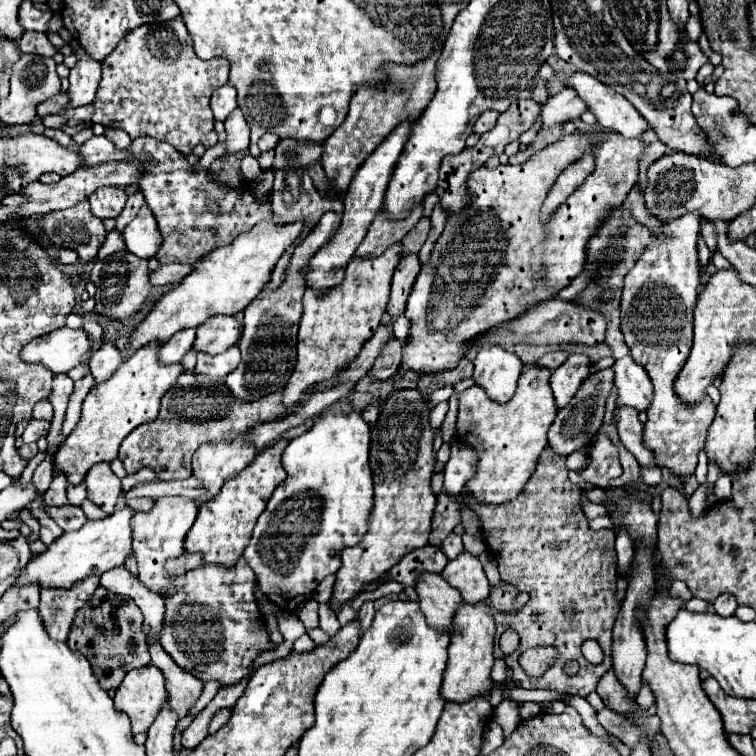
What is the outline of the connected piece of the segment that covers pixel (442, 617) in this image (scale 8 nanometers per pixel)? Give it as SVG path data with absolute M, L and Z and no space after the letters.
M421 572L415 590L427 624L449 632L453 608L457 608L457 604L461 602L461 594L441 574L435 572Z

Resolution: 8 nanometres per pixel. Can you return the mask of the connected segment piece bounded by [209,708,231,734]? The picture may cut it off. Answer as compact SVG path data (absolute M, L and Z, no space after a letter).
M223 708L223 710L215 712L215 714L213 714L213 718L211 718L211 722L209 722L209 734L215 734L215 732L217 732L225 722L227 722L229 714L231 714L231 710L229 710L229 708Z

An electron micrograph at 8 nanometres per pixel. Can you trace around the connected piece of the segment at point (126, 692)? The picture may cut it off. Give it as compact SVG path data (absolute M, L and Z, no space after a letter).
M153 666L131 670L115 694L115 708L131 718L131 732L147 732L155 722L163 702L169 700L163 672Z

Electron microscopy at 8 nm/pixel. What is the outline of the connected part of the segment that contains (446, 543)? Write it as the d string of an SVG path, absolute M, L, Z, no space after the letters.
M449 534L443 542L441 542L441 546L439 546L441 550L443 550L443 554L449 558L449 560L453 560L455 556L459 556L461 552L463 552L463 542L461 542L461 536L459 534Z

